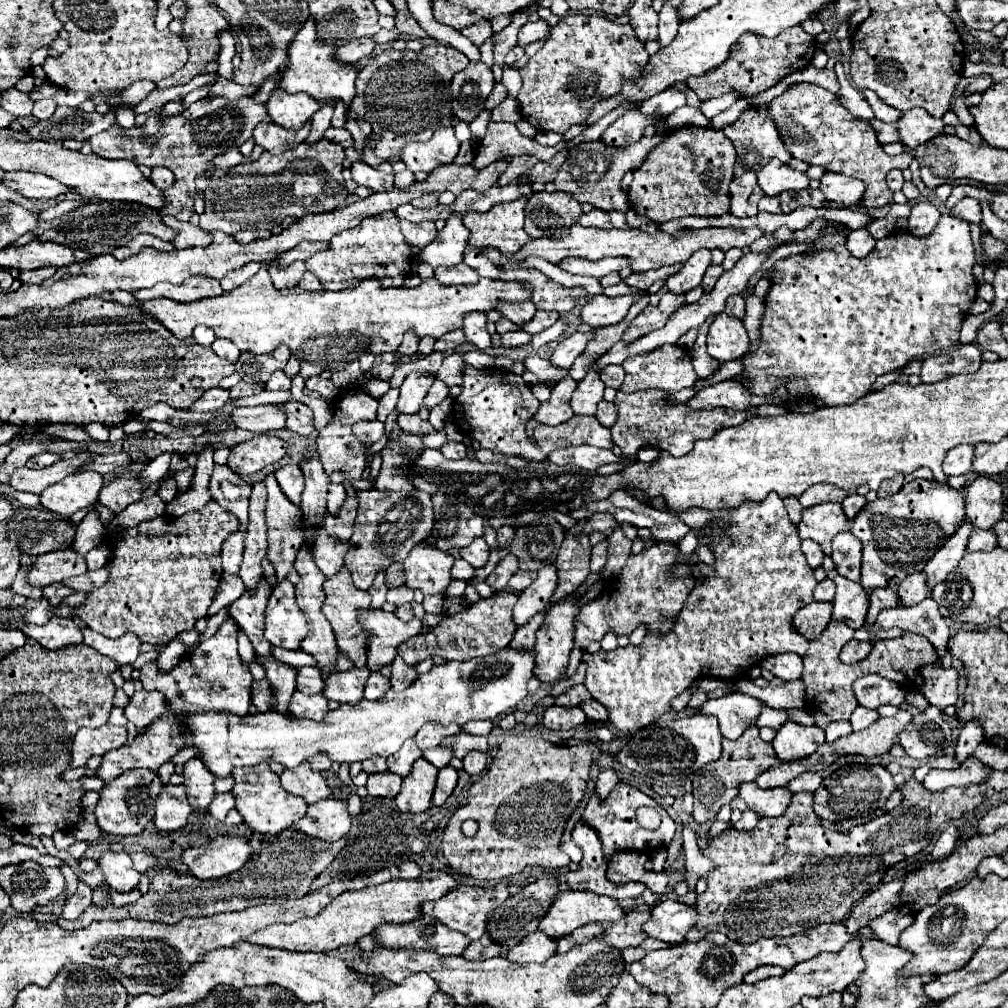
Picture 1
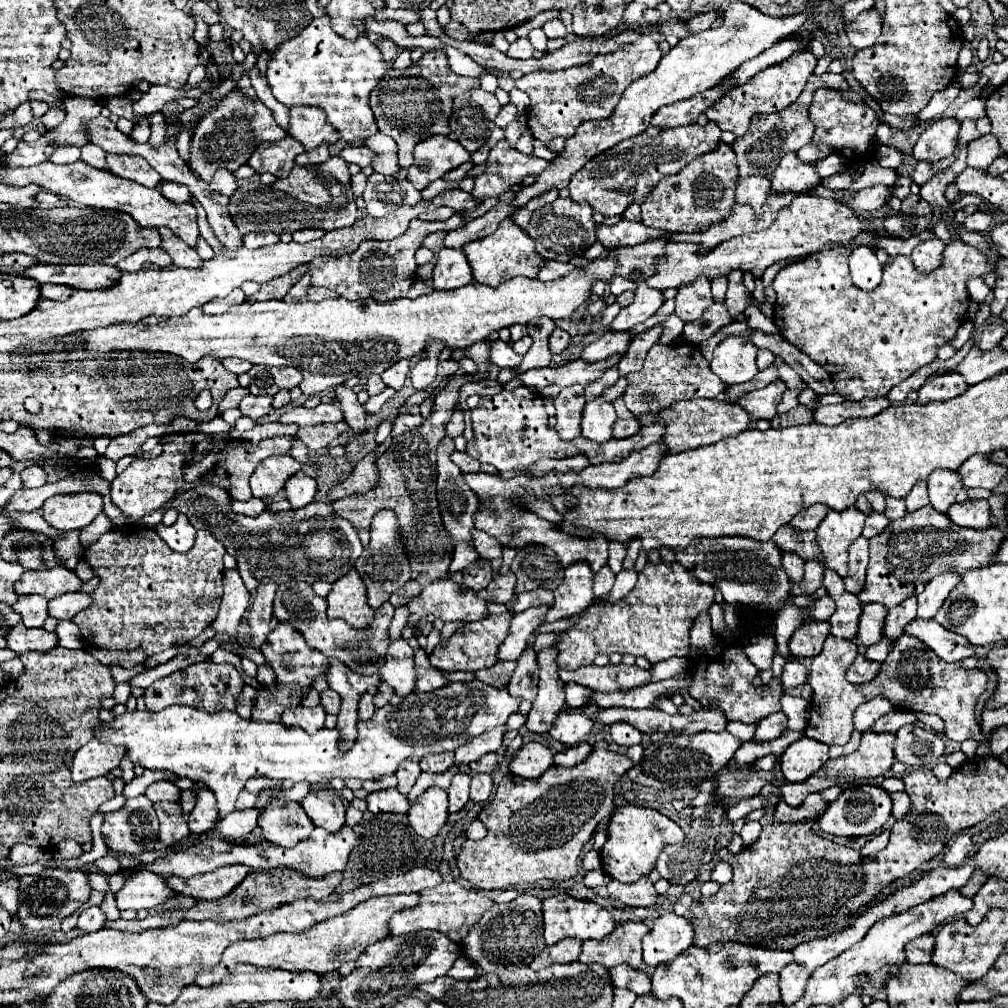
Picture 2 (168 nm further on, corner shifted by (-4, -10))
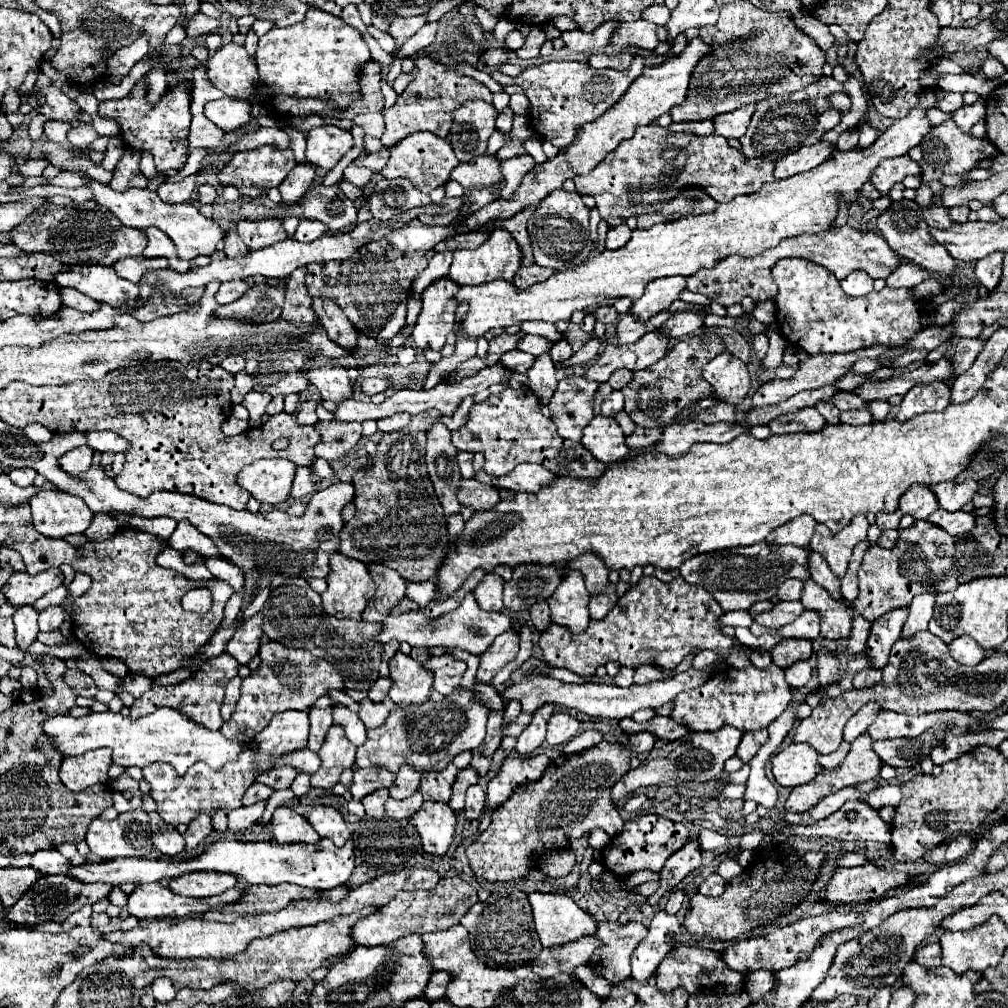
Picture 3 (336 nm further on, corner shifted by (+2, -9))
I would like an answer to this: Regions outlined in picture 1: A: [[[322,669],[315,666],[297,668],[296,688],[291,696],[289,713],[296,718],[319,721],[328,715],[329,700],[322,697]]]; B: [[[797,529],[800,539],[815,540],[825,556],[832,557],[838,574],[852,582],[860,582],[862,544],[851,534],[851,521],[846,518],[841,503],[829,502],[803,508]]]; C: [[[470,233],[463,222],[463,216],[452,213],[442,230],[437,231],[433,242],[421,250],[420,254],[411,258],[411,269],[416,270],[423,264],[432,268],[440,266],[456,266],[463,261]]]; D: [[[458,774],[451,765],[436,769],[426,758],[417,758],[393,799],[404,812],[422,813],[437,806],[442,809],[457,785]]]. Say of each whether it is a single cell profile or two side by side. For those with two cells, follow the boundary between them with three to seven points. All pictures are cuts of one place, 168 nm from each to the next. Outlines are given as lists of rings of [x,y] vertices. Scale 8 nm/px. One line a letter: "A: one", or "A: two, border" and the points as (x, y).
A: two, border (297, 690), (306, 694), (321, 693)
B: two, border (850, 531), (840, 531), (832, 539), (830, 545), (831, 555)
C: one
D: two, border (439, 769), (435, 777), (430, 799), (433, 807)

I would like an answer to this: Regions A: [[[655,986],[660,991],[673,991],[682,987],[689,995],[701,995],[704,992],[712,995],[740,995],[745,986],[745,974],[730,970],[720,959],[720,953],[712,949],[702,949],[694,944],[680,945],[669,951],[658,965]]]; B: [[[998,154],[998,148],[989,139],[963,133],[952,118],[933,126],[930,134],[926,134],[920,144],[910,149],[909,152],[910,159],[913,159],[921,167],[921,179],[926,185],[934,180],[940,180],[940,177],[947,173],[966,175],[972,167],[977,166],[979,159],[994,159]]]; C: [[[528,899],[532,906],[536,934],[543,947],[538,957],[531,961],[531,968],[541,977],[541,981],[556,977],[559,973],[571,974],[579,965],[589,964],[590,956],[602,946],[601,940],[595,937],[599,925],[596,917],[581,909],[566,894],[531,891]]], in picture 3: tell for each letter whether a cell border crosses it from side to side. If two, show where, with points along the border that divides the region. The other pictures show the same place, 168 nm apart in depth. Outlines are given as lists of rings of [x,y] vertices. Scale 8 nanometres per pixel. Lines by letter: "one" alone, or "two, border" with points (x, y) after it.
A: one
B: one
C: two, border (594, 936), (585, 935), (563, 945), (545, 946), (543, 948)

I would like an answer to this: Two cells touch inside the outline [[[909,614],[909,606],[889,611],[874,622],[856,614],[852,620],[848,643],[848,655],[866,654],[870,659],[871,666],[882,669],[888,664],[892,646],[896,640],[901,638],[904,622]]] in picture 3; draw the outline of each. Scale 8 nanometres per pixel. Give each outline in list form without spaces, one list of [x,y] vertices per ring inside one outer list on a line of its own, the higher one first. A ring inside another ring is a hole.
[[[909,606],[900,607],[871,622],[871,630],[863,653],[868,656],[871,666],[875,669],[882,669],[888,664],[892,646],[901,638],[908,614]]]
[[[856,614],[852,620],[850,636],[847,637],[845,644],[848,643],[848,655],[862,654],[866,648],[866,642],[871,630],[871,622],[863,618],[863,615]]]

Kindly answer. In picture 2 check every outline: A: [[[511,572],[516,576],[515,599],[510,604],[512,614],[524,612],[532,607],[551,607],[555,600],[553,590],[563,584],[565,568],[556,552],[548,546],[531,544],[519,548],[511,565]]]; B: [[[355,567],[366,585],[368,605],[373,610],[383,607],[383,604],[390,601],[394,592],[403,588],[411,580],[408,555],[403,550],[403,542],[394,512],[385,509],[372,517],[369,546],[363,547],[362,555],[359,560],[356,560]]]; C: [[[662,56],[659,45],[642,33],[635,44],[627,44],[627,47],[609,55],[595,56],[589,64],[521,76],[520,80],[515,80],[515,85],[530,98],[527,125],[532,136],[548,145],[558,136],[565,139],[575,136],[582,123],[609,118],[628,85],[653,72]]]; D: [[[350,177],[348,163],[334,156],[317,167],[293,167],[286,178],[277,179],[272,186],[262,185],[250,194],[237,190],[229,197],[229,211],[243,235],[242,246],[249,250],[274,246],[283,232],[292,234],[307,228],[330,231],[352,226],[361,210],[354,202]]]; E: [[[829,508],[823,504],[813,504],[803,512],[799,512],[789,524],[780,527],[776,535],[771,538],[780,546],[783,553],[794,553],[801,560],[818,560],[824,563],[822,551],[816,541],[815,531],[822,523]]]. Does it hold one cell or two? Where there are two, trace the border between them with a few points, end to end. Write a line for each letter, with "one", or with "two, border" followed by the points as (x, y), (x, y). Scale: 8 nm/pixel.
A: two, border (552, 591), (540, 587), (524, 591), (516, 596)
B: one
C: one
D: two, border (243, 235), (249, 231), (267, 231), (270, 229), (279, 235)
E: two, border (789, 524), (794, 530), (814, 531)

